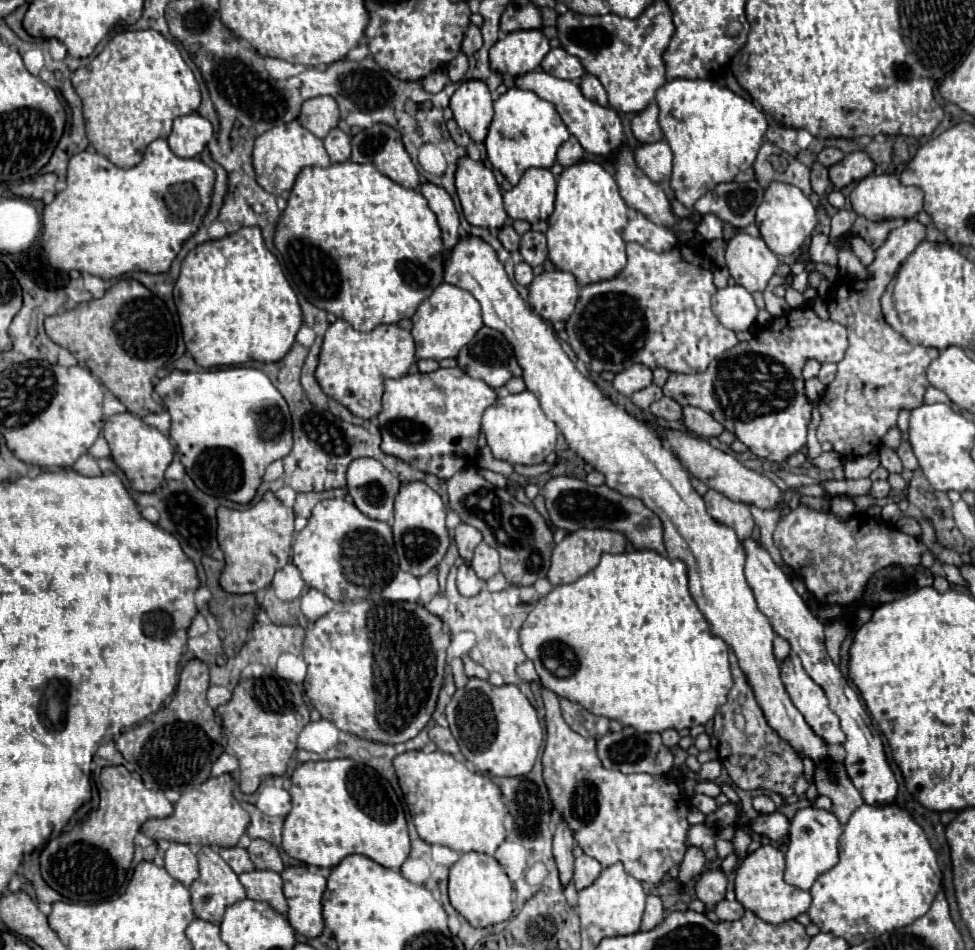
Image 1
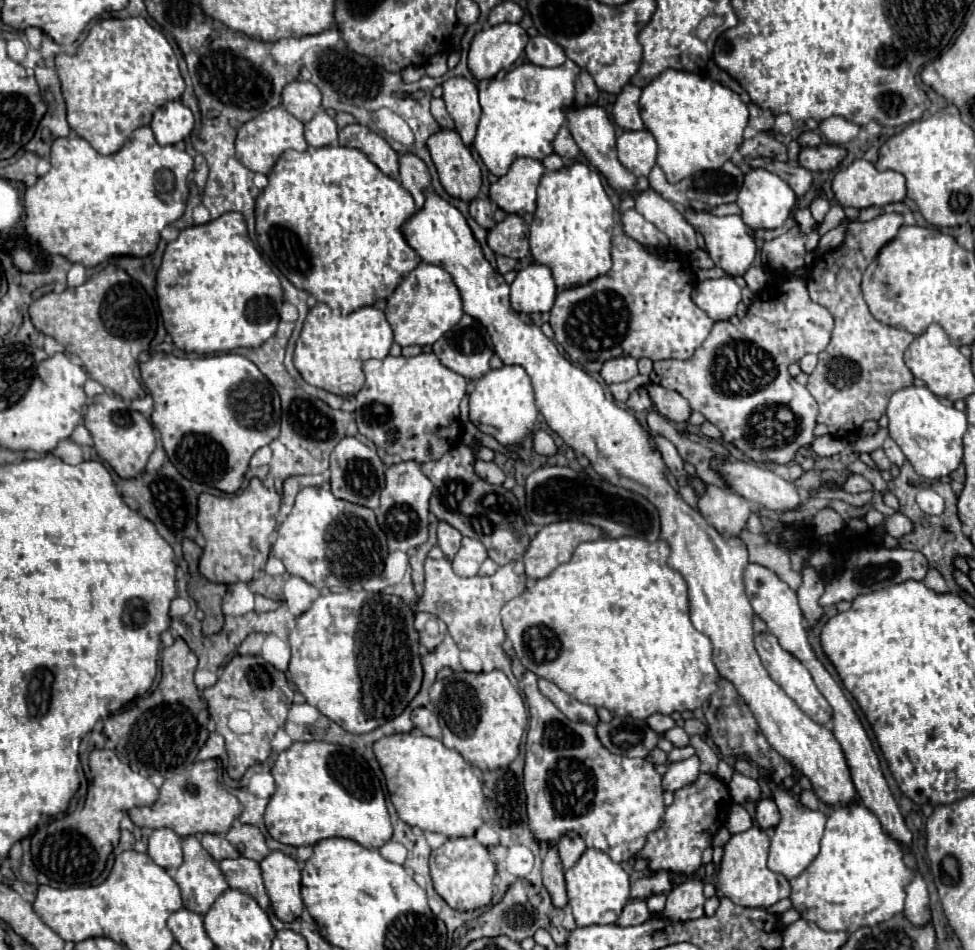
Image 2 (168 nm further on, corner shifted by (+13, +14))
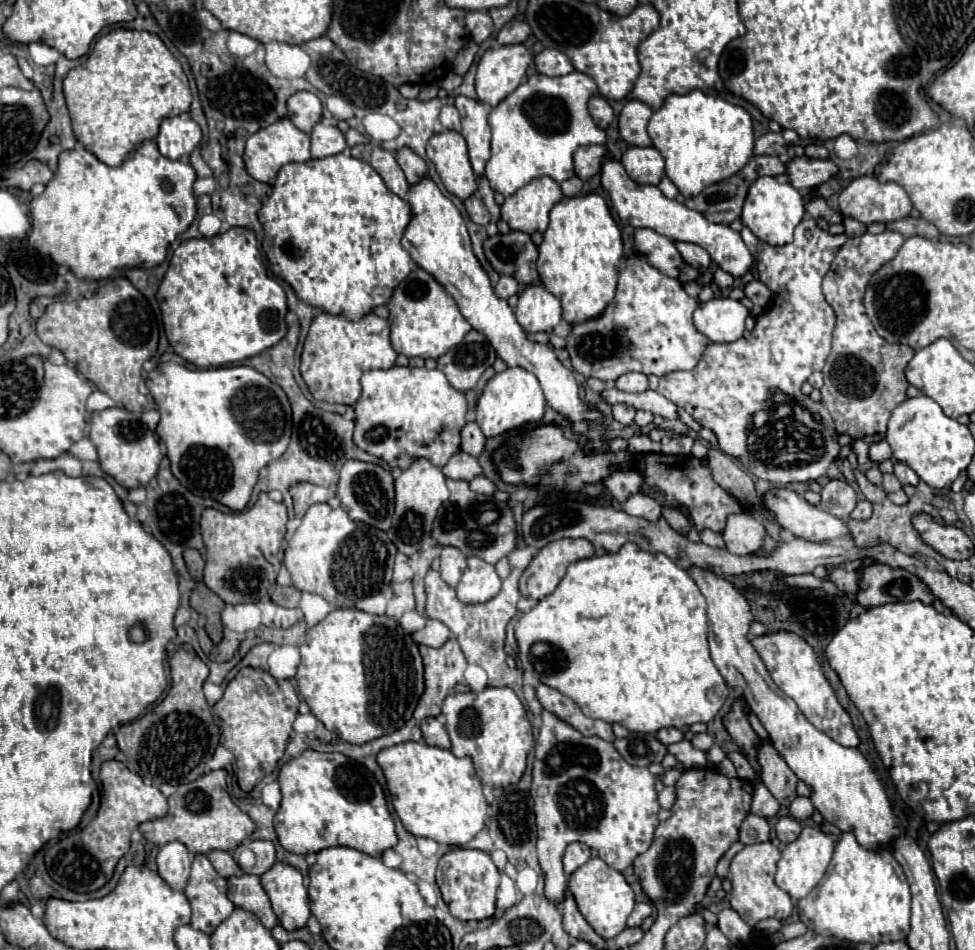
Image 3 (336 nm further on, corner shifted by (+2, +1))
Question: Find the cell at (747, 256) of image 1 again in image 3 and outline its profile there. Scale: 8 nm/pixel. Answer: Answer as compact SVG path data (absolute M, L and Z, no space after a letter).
M605 155L605 161L601 165L601 185L607 189L607 193L613 201L613 207L617 209L621 221L625 221L633 227L649 227L649 229L653 229L653 231L657 231L673 241L689 241L689 243L701 245L711 255L713 263L717 267L721 267L723 271L727 271L729 275L733 275L735 279L749 273L755 259L749 253L747 245L743 243L743 239L737 231L733 231L729 225L709 223L699 211L687 209L685 205L677 203L675 199L667 199L653 185L635 183L625 173L625 167L619 161L615 161L611 155Z

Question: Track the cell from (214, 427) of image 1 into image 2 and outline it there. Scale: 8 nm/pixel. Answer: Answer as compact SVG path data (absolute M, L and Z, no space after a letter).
M158 352L148 362L140 364L140 372L142 382L154 398L154 412L150 420L158 428L162 446L174 468L192 482L234 494L242 486L252 454L280 434L280 396L272 382L254 362L240 354L178 358L174 354Z

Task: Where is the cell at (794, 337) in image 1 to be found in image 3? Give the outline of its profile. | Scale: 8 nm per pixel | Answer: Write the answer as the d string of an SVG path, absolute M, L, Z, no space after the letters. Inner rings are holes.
M805 217L797 225L795 239L789 245L781 245L781 247L767 245L761 239L757 239L747 227L741 229L741 237L757 261L759 279L765 281L767 287L773 291L773 303L769 311L757 317L755 329L749 339L709 345L701 363L693 371L673 371L663 375L659 379L657 391L661 391L661 395L665 395L681 409L685 409L703 427L711 429L719 439L721 451L739 459L759 479L771 481L775 485L787 485L793 481L813 481L813 479L819 479L829 469L829 465L837 459L839 443L837 443L837 433L829 411L821 403L815 403L809 397L805 397L801 393L801 385L803 381L807 381L807 377L813 371L819 371L825 367L825 361L831 353L835 315L833 315L833 309L825 303L825 297L821 293L821 279L829 271L831 261L835 259L837 251L841 249L847 237L831 235L825 229L819 229L813 217ZM763 409L769 409L767 411L769 417L763 425L759 425L759 419L753 419L753 415Z

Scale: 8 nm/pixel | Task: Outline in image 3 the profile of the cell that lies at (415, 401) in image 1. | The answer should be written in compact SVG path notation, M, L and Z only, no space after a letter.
M391 367L385 371L367 371L361 377L363 393L355 403L355 435L357 447L383 459L389 467L409 469L419 457L443 469L459 451L461 429L465 427L467 399L453 389L445 373L439 369Z

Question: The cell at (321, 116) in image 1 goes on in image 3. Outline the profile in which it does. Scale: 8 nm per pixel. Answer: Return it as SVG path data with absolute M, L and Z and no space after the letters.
M299 91L289 97L287 101L287 115L305 133L311 133L311 129L321 121L323 115L323 103L315 93Z

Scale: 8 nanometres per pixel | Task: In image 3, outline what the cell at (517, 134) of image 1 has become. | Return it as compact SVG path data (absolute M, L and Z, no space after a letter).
M573 71L565 77L547 77L547 75L531 75L523 85L519 85L509 97L505 97L493 111L489 113L489 125L493 131L491 139L491 159L487 161L485 175L493 187L493 191L503 193L505 197L513 195L519 187L527 185L535 177L549 175L557 183L573 177L573 151L579 145L605 143L605 131L597 127L587 111L587 101L591 95L597 95L597 85L585 73Z

